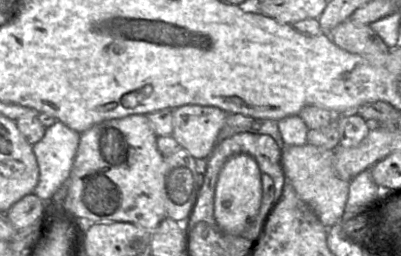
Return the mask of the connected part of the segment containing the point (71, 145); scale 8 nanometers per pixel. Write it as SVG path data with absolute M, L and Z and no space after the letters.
M57 121L46 128L43 138L32 145L39 167L39 180L33 193L48 204L58 203L66 192L67 180L79 146L80 133Z

